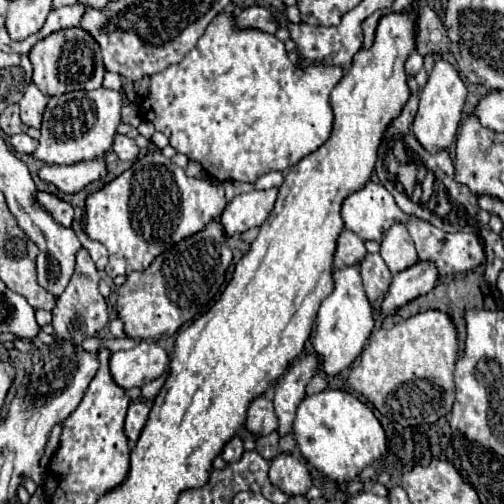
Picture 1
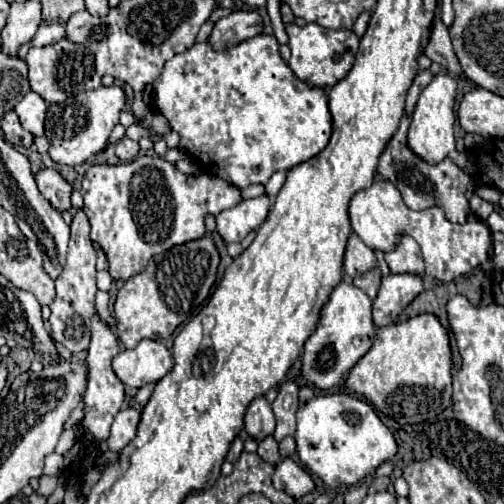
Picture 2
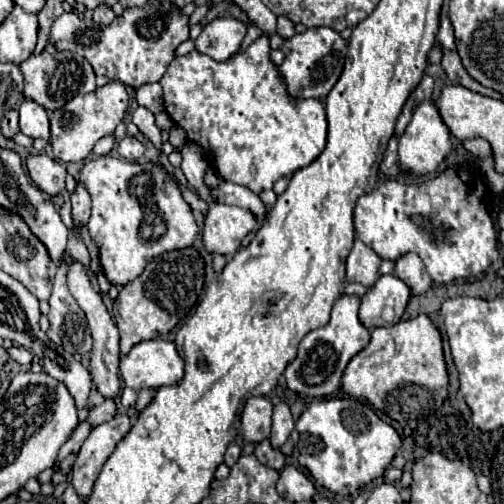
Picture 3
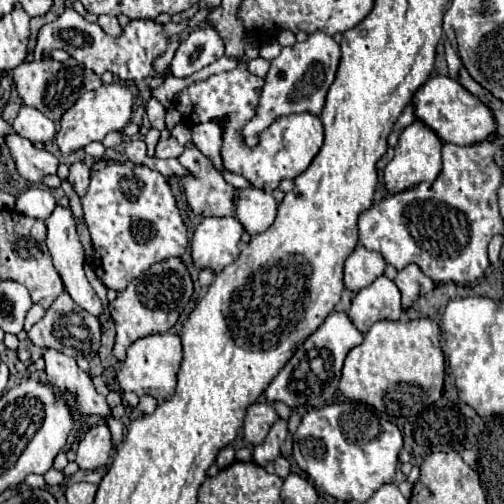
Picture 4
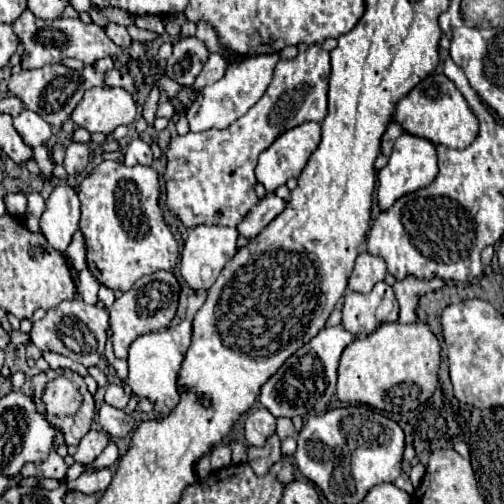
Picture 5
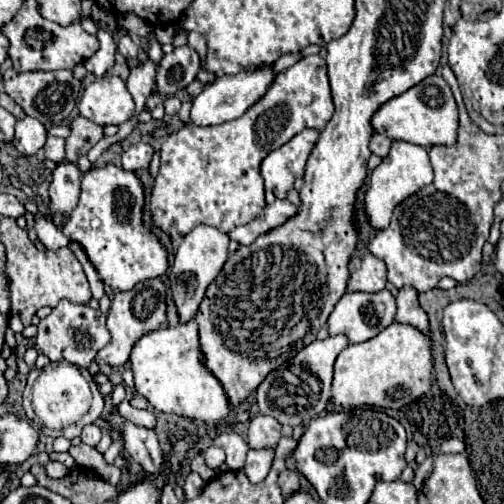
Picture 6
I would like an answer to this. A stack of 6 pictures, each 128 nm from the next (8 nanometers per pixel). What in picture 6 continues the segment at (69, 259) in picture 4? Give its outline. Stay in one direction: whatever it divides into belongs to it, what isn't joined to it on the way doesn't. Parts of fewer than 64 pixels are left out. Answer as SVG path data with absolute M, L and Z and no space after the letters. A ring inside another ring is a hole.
M66 158L56 164L52 170L50 182L50 206L46 212L46 220L52 220L52 214L70 214L80 196L80 170L76 164L68 162Z

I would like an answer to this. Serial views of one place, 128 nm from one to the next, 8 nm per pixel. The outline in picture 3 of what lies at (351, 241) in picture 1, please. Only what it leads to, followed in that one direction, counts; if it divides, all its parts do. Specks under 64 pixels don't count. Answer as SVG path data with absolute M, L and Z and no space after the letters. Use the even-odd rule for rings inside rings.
M356 240L354 248L350 250L348 262L346 262L346 280L358 282L358 284L364 284L370 288L380 278L380 274L378 274L380 260L382 258L372 248L368 248L364 242Z

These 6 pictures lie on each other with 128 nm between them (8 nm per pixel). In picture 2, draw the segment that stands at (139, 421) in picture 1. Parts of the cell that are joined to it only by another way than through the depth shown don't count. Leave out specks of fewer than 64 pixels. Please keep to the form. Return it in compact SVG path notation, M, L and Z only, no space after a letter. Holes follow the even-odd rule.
M124 408L116 414L114 424L110 428L110 436L106 438L106 446L112 452L122 450L134 436L136 436L136 426L140 420L140 412L136 408Z

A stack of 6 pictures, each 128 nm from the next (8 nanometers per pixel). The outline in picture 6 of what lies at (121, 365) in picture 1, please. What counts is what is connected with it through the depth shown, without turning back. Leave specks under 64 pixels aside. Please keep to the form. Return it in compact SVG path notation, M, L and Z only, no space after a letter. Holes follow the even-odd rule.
M194 320L176 328L162 328L142 336L132 350L130 364L136 392L160 412L174 412L184 418L200 420L208 426L242 424L250 418L250 410L230 406L220 382L212 376L212 372L208 372L200 352L198 324Z

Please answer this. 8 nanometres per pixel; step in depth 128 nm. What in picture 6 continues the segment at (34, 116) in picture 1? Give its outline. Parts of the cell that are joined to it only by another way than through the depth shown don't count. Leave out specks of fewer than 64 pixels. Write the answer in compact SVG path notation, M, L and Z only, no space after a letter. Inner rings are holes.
M30 116L16 122L14 146L22 156L36 154L44 146L44 142L46 142L46 128L42 122Z

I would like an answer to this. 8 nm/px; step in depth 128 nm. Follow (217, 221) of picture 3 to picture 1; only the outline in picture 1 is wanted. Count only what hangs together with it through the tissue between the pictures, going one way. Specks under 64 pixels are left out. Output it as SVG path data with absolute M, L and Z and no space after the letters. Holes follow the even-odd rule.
M278 188L254 190L250 194L236 196L224 210L220 224L228 236L242 234L248 228L260 226L274 208Z

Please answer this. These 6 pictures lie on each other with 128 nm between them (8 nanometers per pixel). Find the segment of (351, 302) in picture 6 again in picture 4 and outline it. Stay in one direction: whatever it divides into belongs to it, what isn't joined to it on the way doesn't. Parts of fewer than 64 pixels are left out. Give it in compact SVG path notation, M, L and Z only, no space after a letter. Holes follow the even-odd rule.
M380 276L374 284L356 292L356 296L352 298L348 316L350 316L352 324L356 324L356 328L362 334L366 334L368 328L380 320L380 312L384 308L392 310L392 314L390 314L392 320L398 320L398 316L402 314L400 290L396 288L396 284L390 278Z

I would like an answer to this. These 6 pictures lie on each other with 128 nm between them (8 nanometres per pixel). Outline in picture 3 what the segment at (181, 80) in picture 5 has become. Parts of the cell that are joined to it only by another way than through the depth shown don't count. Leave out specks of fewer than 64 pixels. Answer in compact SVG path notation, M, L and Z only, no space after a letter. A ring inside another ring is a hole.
M216 18L202 28L194 40L194 50L224 62L238 50L246 30L248 26L236 18Z

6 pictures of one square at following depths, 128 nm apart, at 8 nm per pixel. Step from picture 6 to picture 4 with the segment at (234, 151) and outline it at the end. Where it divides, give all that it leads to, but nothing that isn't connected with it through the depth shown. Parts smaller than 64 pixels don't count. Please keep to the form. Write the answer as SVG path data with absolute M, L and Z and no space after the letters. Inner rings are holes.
M314 32L308 36L306 42L302 44L296 42L292 48L282 48L280 56L270 62L270 70L264 78L264 86L262 86L262 94L254 118L246 122L240 130L244 144L256 146L260 132L280 116L302 114L302 112L320 116L324 108L326 92L336 76L338 60L340 60L340 46L324 32ZM186 144L184 152L178 156L178 162L188 172L180 178L180 182L184 186L186 202L192 208L194 214L198 214L198 216L216 216L216 218L236 214L236 192L238 192L238 188L234 188L232 184L228 184L224 180L222 172L212 164L212 160L208 156L204 156L194 144Z

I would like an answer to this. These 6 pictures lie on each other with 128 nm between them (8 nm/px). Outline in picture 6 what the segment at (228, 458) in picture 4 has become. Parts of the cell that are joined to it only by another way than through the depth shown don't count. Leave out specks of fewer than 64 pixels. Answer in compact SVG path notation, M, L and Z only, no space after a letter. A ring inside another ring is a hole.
M210 446L210 448L204 452L204 458L206 458L206 466L208 466L208 468L218 468L218 466L224 462L226 454L224 454L224 450L218 448L218 446Z

